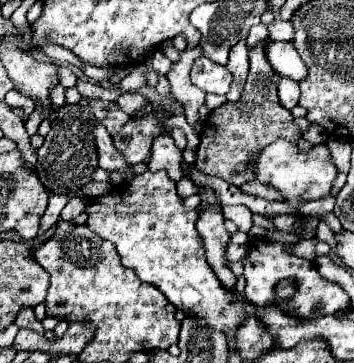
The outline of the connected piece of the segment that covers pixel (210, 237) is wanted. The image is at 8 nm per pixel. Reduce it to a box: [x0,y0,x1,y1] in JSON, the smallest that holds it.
[198,206,236,292]

